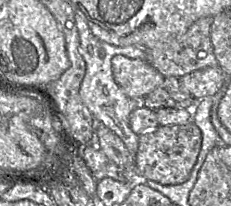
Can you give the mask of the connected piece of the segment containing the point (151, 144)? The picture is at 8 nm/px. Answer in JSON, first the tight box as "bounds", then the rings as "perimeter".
{"bounds":[134,122,202,185],"perimeter":[[[193,122],[182,125],[159,126],[140,135],[134,157],[139,179],[149,179],[162,185],[178,185],[190,177],[202,147],[202,132]]]}

